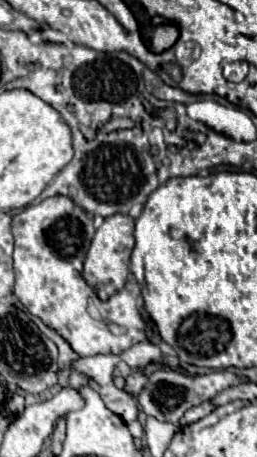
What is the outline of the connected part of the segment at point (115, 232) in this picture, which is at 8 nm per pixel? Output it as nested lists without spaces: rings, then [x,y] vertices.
[[[118,212],[118,216],[104,218],[104,224],[96,230],[96,236],[88,250],[88,256],[84,262],[84,272],[82,272],[84,280],[92,284],[92,288],[96,290],[96,294],[102,300],[110,298],[114,292],[124,288],[124,284],[128,280],[128,272],[130,272],[132,248],[134,248],[134,218],[128,214],[120,214],[120,212]]]

